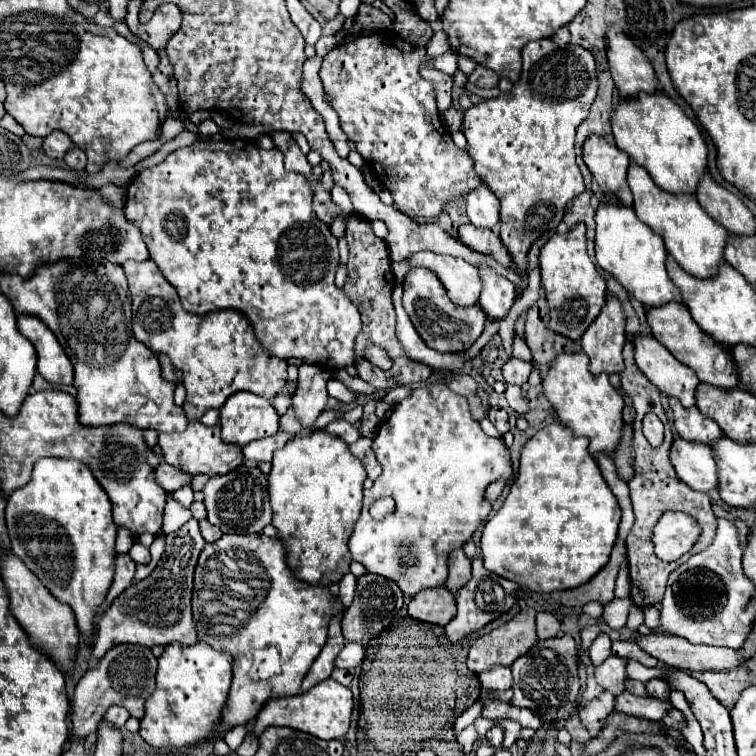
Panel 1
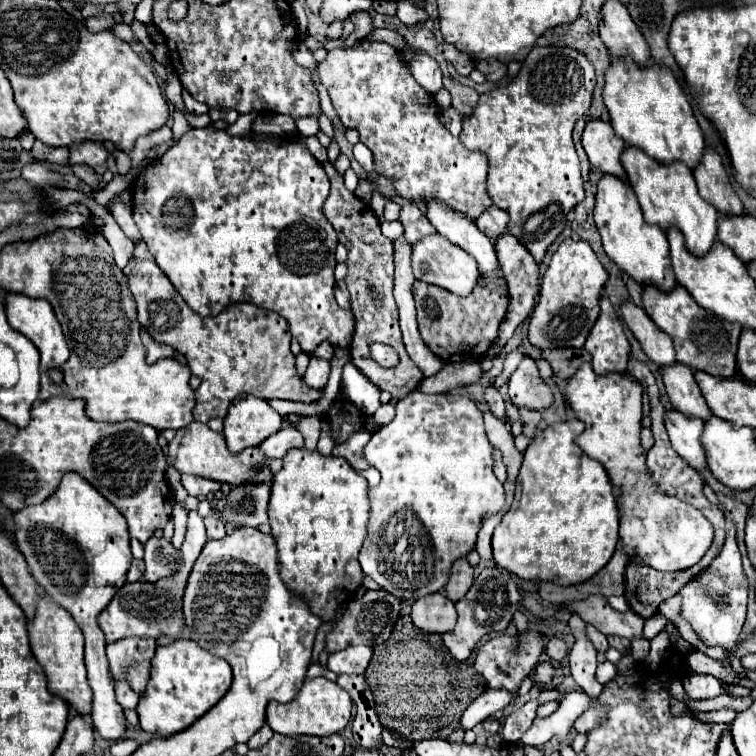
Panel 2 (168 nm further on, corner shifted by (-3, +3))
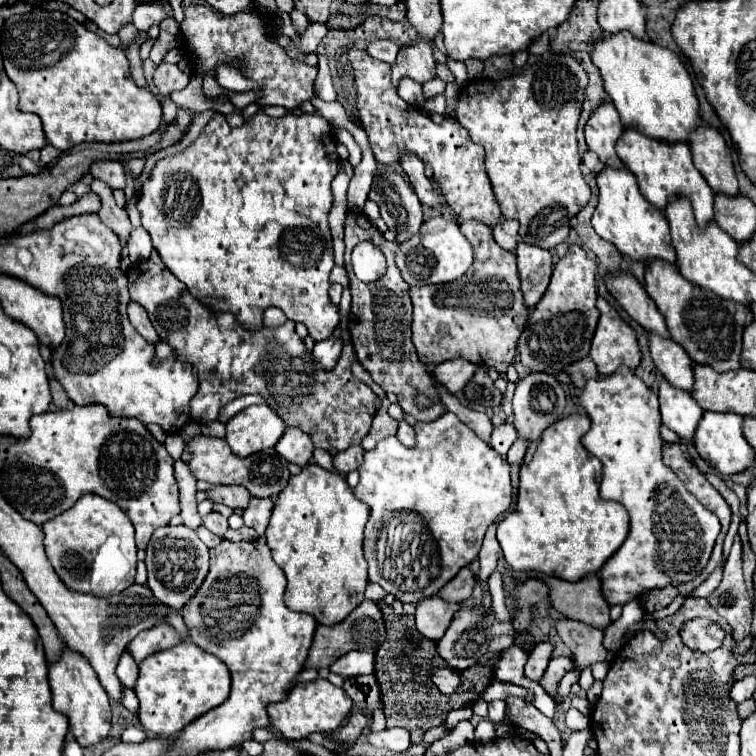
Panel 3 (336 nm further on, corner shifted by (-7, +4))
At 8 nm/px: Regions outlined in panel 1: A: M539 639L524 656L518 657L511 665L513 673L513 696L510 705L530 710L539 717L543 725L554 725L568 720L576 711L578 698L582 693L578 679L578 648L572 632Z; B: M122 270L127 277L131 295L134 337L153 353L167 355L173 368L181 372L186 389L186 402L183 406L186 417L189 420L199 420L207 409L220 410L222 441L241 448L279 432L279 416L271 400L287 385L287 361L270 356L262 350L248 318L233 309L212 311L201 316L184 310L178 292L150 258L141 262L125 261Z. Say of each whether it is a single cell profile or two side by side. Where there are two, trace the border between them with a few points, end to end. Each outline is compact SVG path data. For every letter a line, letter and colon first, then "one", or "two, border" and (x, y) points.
A: one
B: two, border (271, 399), (255, 392), (237, 390), (219, 407), (220, 409)

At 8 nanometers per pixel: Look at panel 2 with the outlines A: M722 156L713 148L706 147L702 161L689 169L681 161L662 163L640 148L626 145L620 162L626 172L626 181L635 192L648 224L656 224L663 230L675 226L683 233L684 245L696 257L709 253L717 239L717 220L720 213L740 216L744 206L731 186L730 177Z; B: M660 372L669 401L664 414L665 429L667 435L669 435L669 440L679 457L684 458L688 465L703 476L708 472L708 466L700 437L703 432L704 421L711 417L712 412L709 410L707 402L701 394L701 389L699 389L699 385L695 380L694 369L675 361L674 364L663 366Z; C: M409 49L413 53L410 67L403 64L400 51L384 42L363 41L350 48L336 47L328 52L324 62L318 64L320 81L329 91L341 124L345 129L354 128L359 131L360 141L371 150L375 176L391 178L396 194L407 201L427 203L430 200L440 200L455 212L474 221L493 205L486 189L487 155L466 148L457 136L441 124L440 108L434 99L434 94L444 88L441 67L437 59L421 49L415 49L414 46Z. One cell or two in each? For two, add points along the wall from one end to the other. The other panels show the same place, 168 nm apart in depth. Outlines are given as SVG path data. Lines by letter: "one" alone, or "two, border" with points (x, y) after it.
A: two, border (692, 169), (698, 193), (719, 213)
B: two, border (668, 405), (674, 406), (687, 416), (700, 417), (704, 420)
C: two, border (409, 67), (408, 70), (414, 79), (433, 95)

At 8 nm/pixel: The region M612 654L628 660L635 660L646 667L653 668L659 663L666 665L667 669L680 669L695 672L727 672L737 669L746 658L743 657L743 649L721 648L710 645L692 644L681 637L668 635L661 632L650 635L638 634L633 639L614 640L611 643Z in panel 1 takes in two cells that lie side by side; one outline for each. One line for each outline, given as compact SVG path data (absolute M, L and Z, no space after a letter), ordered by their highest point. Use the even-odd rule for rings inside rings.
M661 632L652 633L650 635L638 634L633 638L640 648L647 655L654 657L659 663L666 665L667 669L680 669L683 671L695 672L727 672L737 669L746 658L743 657L743 649L721 648L710 645L692 644L690 641L681 637L668 635Z
M631 639L624 640L614 640L611 643L612 654L618 655L628 660L635 660L642 663L646 667L653 668L656 665L659 665L659 662L656 658L647 655L642 648L636 644L636 642Z

